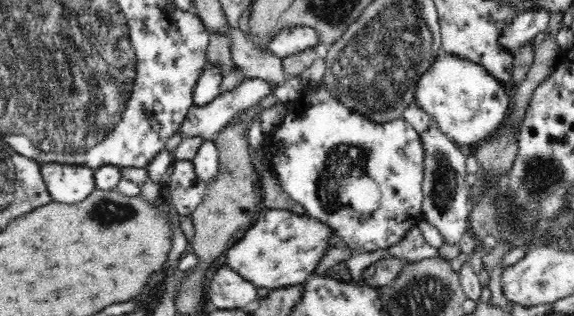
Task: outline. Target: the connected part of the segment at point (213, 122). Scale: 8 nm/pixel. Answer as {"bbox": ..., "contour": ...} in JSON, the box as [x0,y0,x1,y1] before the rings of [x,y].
{"bbox":[179,78,274,140],"contour":[[[244,78],[233,90],[224,91],[210,104],[192,106],[179,133],[182,138],[204,135],[204,139],[211,140],[238,112],[252,108],[266,96],[272,96],[274,90],[274,85],[263,78]]]}

